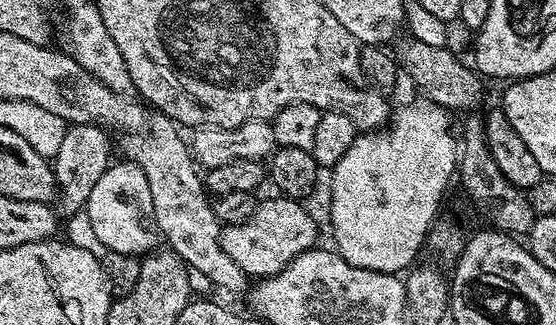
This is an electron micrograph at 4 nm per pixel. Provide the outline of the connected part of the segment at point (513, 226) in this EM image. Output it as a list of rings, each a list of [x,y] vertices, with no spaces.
[[[470,114],[465,123],[465,139],[459,143],[459,183],[465,186],[474,205],[490,219],[492,226],[498,231],[504,231],[514,237],[528,236],[535,218],[531,209],[528,194],[522,188],[511,185],[499,165],[495,165],[495,157],[491,157],[491,149],[487,149],[487,137],[482,116]]]

